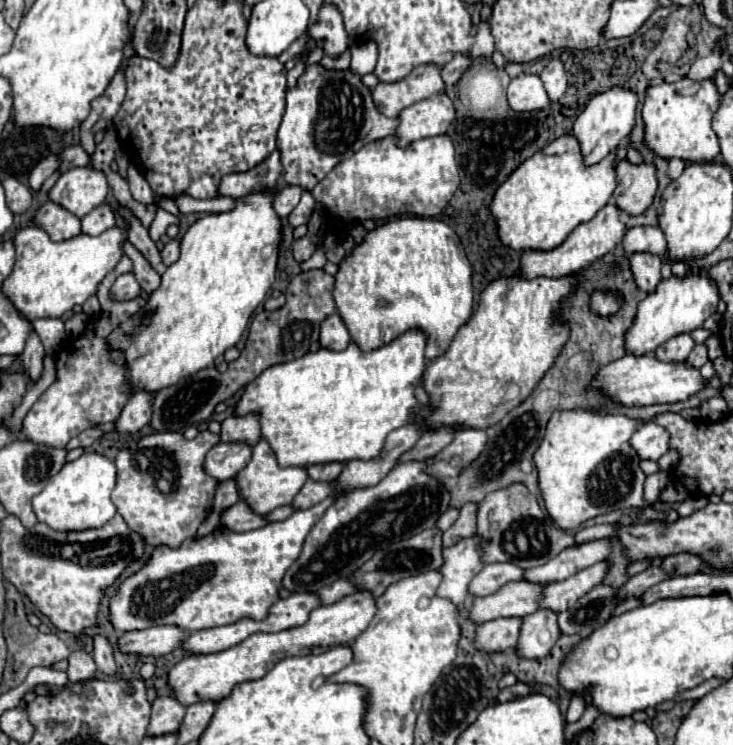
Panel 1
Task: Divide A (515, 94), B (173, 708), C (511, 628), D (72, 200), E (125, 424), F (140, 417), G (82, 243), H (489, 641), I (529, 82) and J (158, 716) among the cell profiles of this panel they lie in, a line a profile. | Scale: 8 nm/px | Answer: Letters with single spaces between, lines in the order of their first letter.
A I
B J
C H
D
E F
G

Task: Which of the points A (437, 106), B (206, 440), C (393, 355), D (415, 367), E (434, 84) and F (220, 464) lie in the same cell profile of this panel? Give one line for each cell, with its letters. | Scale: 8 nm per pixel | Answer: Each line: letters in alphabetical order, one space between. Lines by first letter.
A
B
C D
E
F

